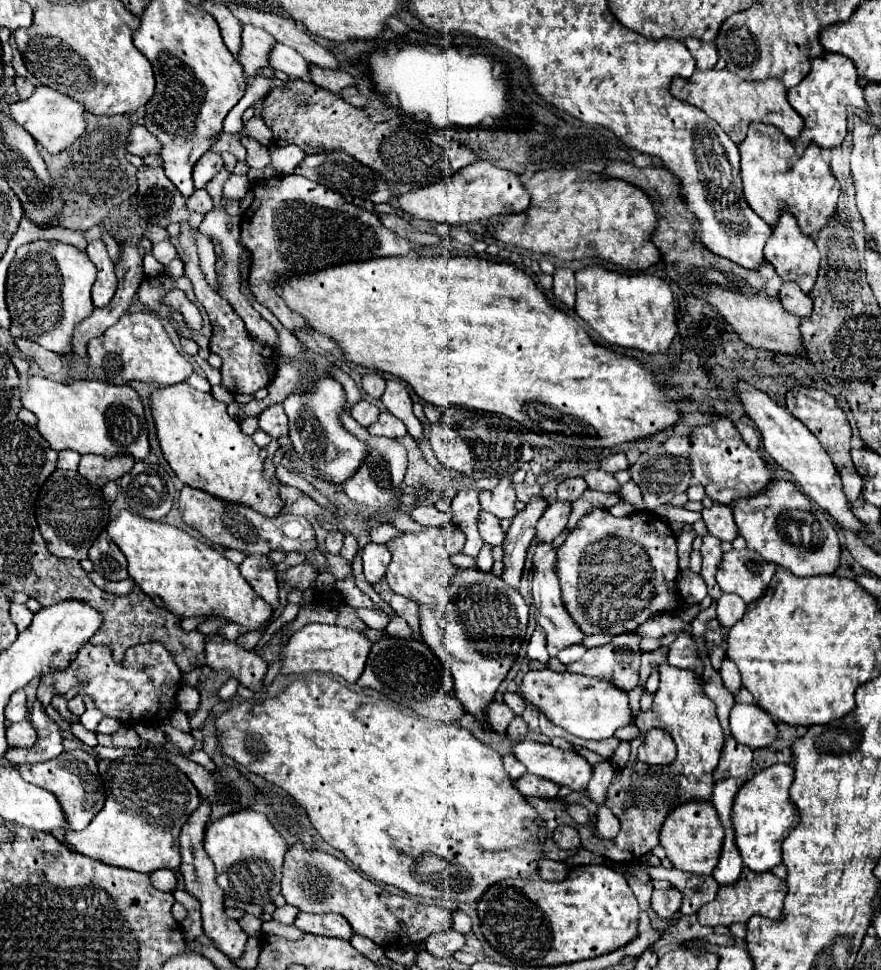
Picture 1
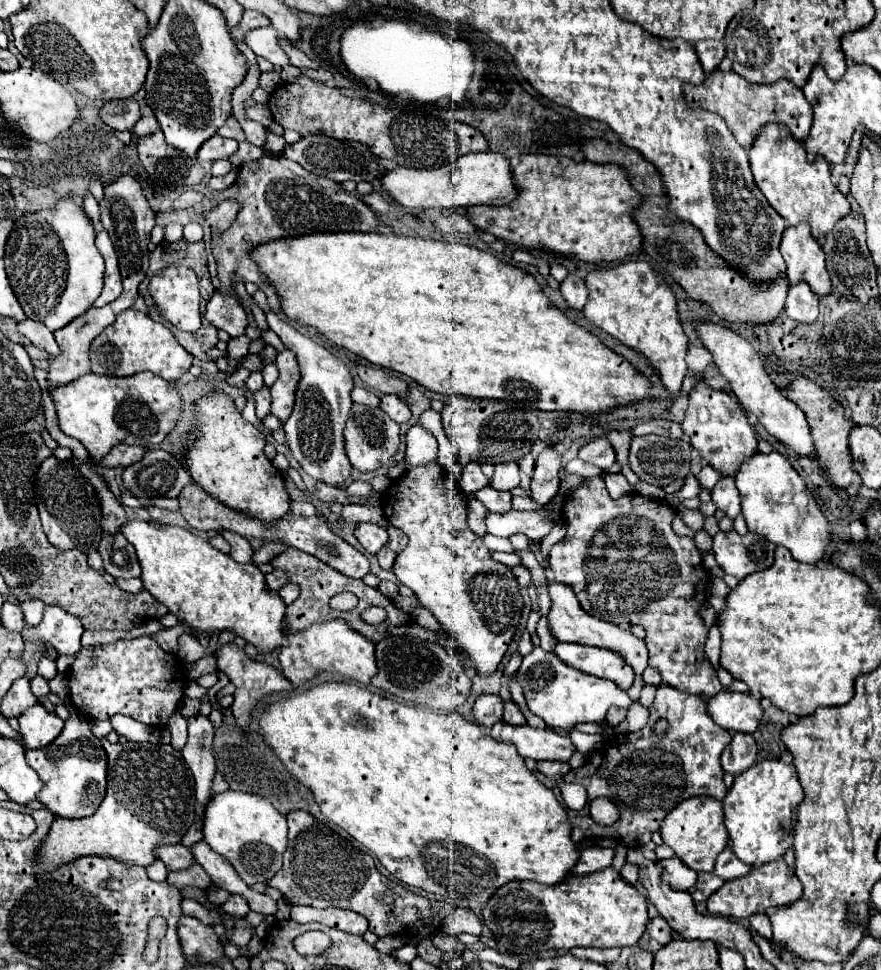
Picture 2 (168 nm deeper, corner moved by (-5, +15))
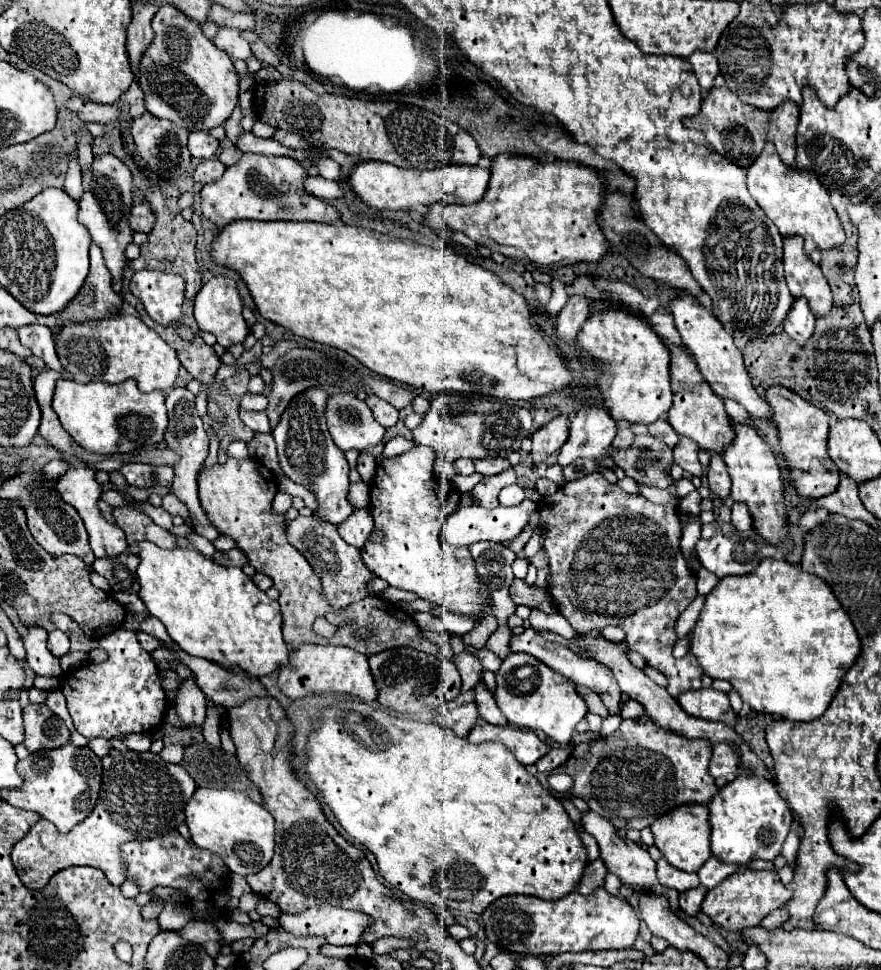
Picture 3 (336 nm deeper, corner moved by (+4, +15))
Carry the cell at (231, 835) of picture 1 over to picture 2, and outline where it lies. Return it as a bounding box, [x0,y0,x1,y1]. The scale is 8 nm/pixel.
[203,790,287,886]

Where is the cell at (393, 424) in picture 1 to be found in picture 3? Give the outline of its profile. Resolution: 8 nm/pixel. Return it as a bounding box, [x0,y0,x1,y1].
[366,394,398,428]

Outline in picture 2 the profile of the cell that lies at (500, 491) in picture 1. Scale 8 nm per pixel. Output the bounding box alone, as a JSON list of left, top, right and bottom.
[491,462,519,492]

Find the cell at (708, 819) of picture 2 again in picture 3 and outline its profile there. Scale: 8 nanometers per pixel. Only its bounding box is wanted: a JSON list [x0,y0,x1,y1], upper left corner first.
[650,804,712,872]

